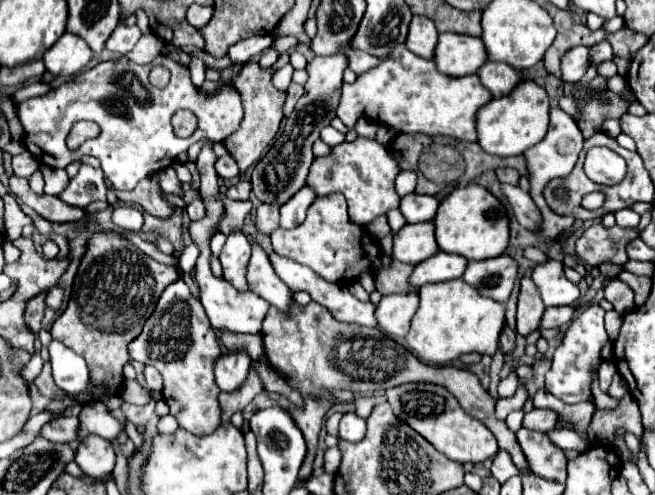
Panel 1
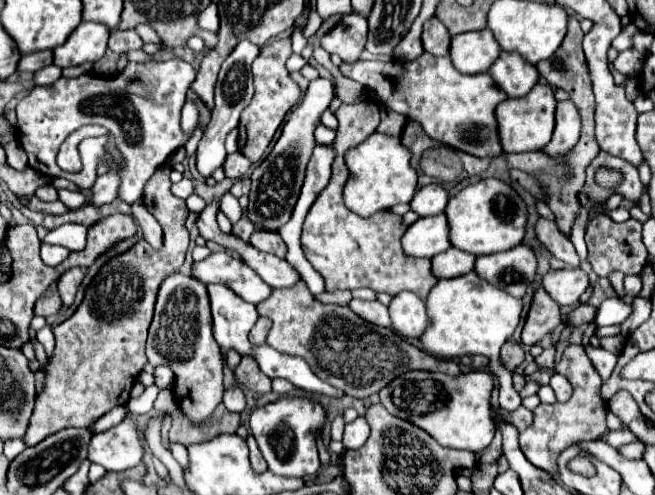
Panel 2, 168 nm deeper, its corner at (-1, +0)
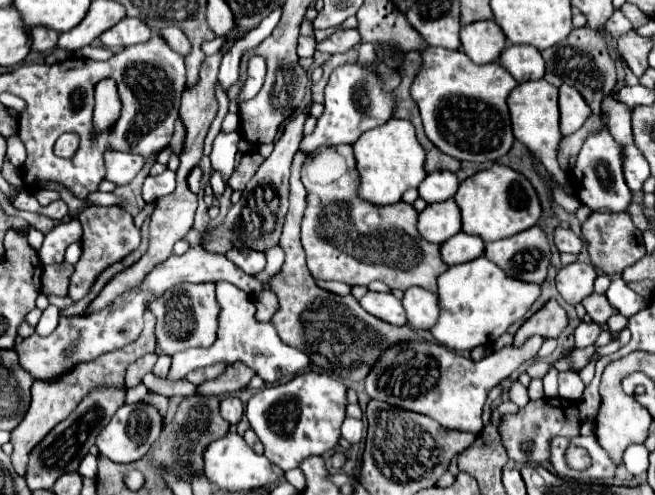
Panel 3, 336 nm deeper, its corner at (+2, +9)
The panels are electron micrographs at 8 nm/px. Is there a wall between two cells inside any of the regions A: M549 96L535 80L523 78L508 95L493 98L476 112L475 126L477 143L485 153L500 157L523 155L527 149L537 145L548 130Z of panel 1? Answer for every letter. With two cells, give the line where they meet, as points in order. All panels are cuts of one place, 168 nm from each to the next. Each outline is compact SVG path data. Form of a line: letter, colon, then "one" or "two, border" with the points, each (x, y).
A: one

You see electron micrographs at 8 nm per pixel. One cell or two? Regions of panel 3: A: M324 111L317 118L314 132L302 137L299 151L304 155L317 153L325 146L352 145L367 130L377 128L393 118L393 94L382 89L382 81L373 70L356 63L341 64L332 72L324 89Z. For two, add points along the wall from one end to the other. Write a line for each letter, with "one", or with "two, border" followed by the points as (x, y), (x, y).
A: one

